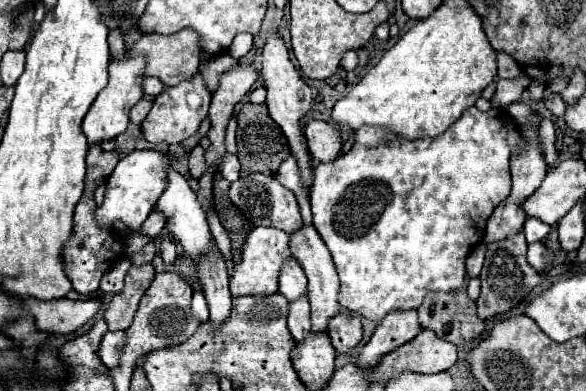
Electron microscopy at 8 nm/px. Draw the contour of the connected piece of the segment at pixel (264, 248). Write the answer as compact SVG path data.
M254 228L244 246L242 246L242 262L234 266L234 272L230 276L230 292L234 298L238 296L272 296L278 292L278 274L282 268L282 262L290 256L288 248L288 234L276 228Z

